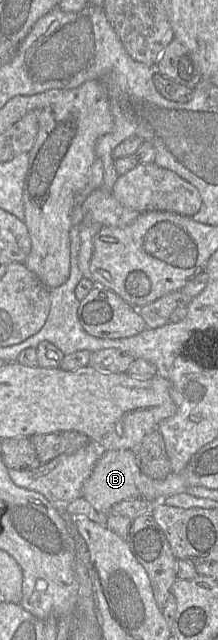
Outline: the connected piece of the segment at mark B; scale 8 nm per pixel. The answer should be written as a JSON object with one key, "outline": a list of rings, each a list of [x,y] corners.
{"outline":[[[108,450],[97,461],[92,473],[85,480],[82,495],[99,513],[109,513],[111,508],[124,500],[139,498],[136,479],[140,476],[136,450]]]}

